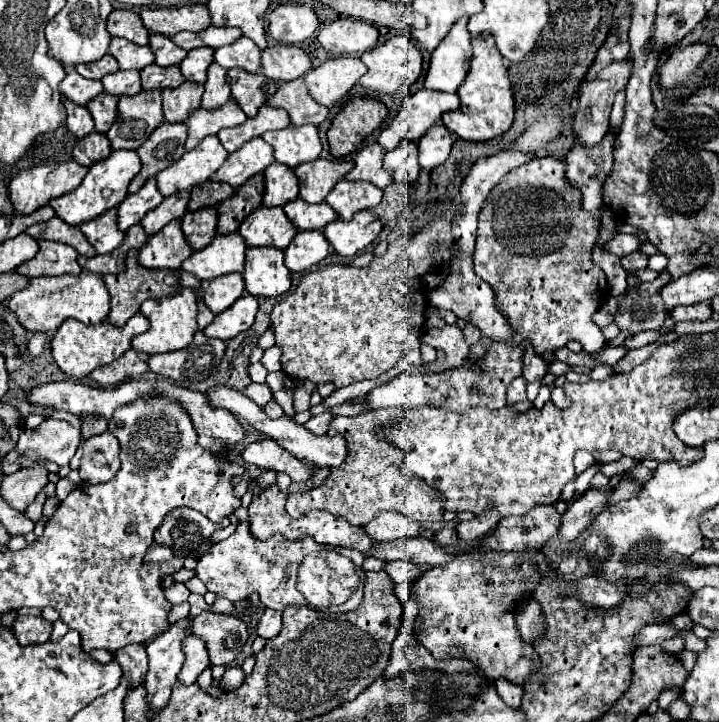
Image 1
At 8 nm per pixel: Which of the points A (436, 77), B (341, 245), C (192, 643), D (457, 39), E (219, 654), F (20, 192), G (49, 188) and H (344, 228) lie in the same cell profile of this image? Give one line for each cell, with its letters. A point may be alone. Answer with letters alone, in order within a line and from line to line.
A D
B H
C
E
F G

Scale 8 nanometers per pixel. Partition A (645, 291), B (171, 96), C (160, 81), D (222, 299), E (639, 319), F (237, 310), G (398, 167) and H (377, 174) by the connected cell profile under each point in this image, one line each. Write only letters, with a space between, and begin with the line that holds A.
A E
B
C
D
F
G
H

